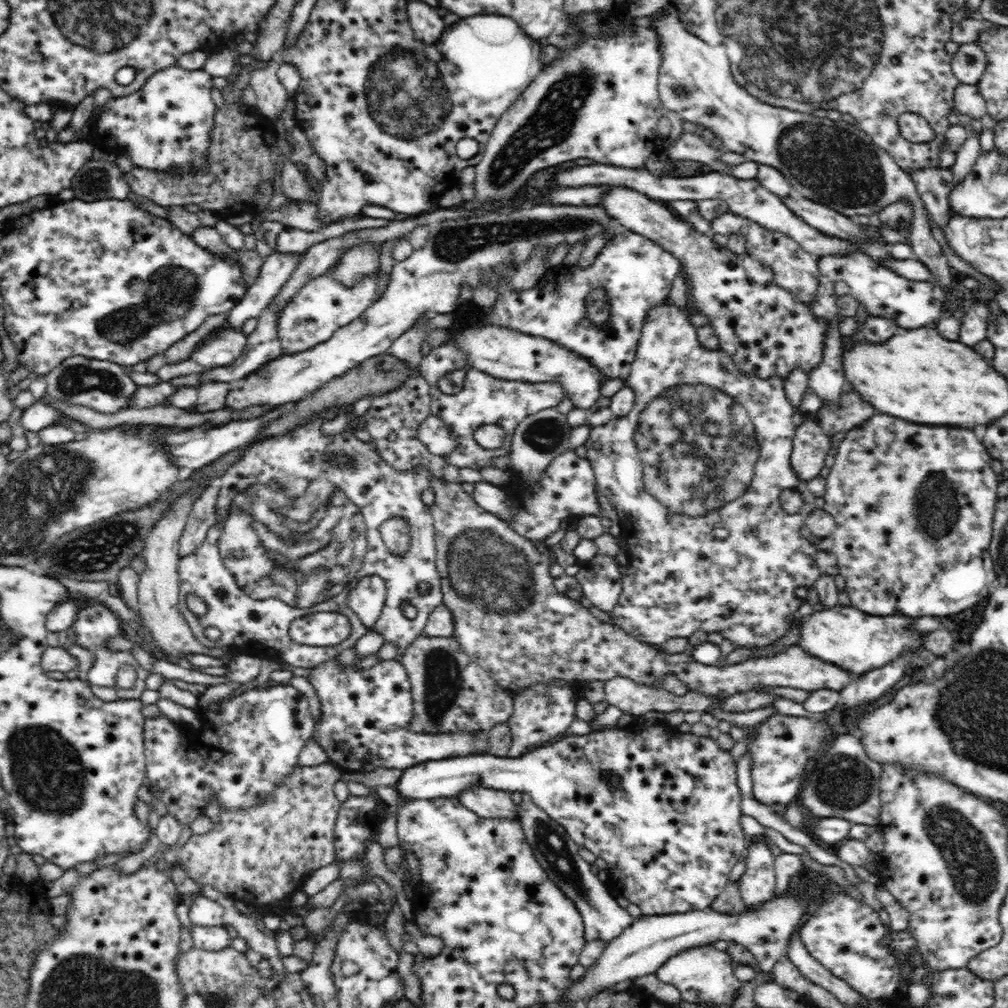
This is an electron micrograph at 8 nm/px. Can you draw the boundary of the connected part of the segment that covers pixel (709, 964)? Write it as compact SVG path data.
M714 945L696 946L674 956L664 962L656 970L656 976L678 988L681 992L681 1000L692 1004L711 1004L712 1006L733 1005L736 996L734 993L740 988L740 981L734 976L734 968L737 966L726 952L719 952Z

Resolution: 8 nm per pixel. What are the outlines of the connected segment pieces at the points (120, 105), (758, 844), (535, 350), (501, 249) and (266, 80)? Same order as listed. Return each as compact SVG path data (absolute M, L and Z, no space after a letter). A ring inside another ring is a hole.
M176 64L170 68L164 68L152 74L146 84L120 98L110 98L102 108L95 108L98 113L94 114L94 126L96 130L89 138L89 142L95 147L103 150L113 151L117 155L125 154L130 156L134 167L145 168L146 170L202 170L208 164L208 142L210 132L214 124L214 114L216 114L216 104L212 101L212 78L204 69L186 70Z
M756 839L748 844L744 856L746 872L738 881L738 887L746 903L746 909L755 909L768 902L774 895L776 888L774 855L765 841Z
M476 325L454 334L456 347L463 352L470 368L481 370L494 378L517 380L518 382L561 382L566 396L576 409L588 410L600 396L604 375L598 367L576 355L564 346L502 328L498 325Z
M538 204L508 214L482 214L434 222L429 227L427 244L414 250L403 262L396 262L387 289L360 318L339 328L323 344L296 354L282 354L268 362L267 372L254 370L244 379L234 382L226 394L224 408L244 410L248 406L264 404L276 407L291 405L365 360L384 354L402 334L413 328L424 312L436 315L454 313L455 308L460 306L458 296L464 284L475 289L480 286L481 279L486 279L490 286L497 288L501 280L497 269L501 263L518 268L531 258L534 248L541 247L551 252L559 244L569 247L578 242L586 244L608 230L614 229L615 233L622 230L603 206L566 204Z
M266 61L265 64L265 69L258 68L251 72L249 85L256 93L255 110L269 120L278 121L278 116L287 106L289 94L277 76L279 64L274 61Z

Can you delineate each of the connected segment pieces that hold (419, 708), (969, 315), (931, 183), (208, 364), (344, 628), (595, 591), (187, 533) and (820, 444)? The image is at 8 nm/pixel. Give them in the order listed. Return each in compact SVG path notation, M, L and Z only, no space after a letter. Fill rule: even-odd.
M420 632L416 640L404 648L400 661L408 674L414 700L414 718L409 726L414 732L444 734L444 732L488 732L494 724L508 722L514 713L514 699L508 690L502 689L476 661L473 661L453 637L424 636Z
M976 301L971 306L965 306L965 315L961 318L959 342L968 347L987 340L988 318L990 318L988 302Z
M923 168L908 172L930 218L944 231L950 220L949 197L957 185L950 169Z
M222 330L201 340L189 358L205 368L227 367L247 348L248 336L240 330Z
M324 610L292 620L288 628L294 642L319 647L334 647L346 640L351 632L347 616Z
M598 552L590 560L578 561L578 566L576 577L585 597L602 612L610 612L623 590L619 564L614 563L614 557Z
M217 483L210 484L194 501L178 542L178 553L181 557L192 554L204 542L208 530L216 524L218 492L220 489Z
M814 419L798 421L794 438L790 465L797 476L806 481L819 477L822 468L830 463L830 437Z

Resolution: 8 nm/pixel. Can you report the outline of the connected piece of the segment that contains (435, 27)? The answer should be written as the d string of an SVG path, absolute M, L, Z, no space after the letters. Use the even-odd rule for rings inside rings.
M407 2L406 12L415 37L424 44L434 44L444 32L442 17L424 2Z

